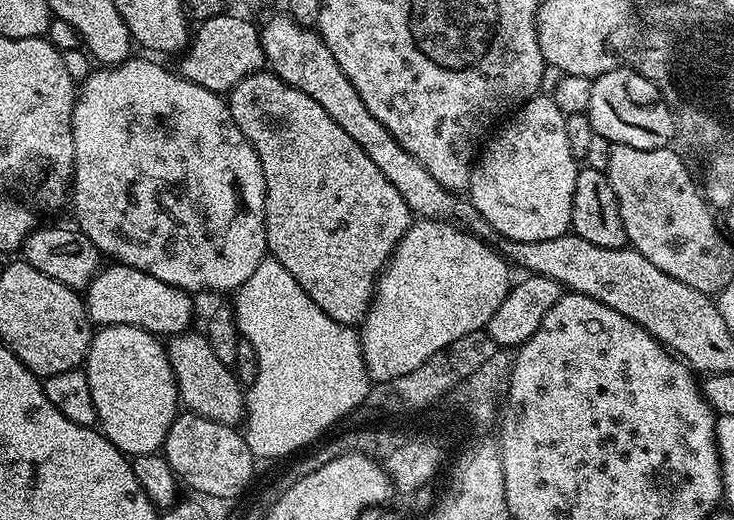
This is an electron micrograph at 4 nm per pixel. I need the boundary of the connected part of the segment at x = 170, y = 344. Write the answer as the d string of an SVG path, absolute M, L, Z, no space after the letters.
M203 331L180 332L167 341L166 347L181 405L202 418L233 426L239 425L246 411L245 389L235 371L222 366L222 361L215 356L214 350L210 350L210 342Z

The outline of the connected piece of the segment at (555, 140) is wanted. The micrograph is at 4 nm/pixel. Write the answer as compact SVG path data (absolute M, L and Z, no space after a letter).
M537 94L491 133L472 165L466 196L497 237L542 242L571 229L577 171L578 161L570 150L570 138L566 138L564 112L558 110L551 95Z

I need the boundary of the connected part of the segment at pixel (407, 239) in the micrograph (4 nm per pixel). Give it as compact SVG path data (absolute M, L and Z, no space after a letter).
M417 219L406 230L380 273L372 305L358 328L369 377L376 382L399 378L416 370L431 355L438 354L458 338L471 331L487 329L494 310L502 306L502 298L506 298L514 283L508 268L509 261L491 243L479 240L471 232L447 220Z

